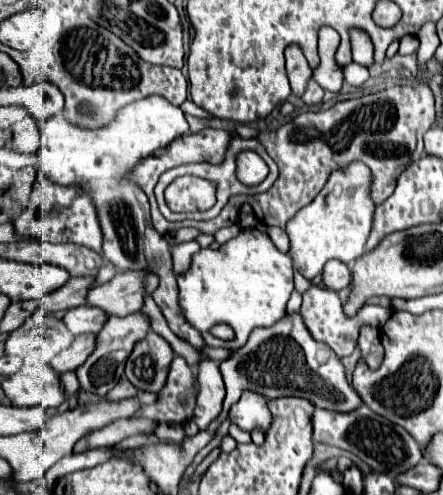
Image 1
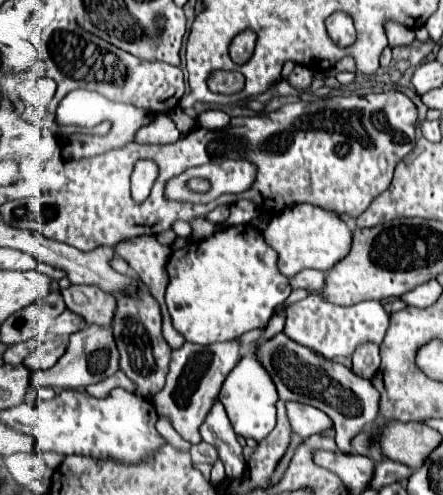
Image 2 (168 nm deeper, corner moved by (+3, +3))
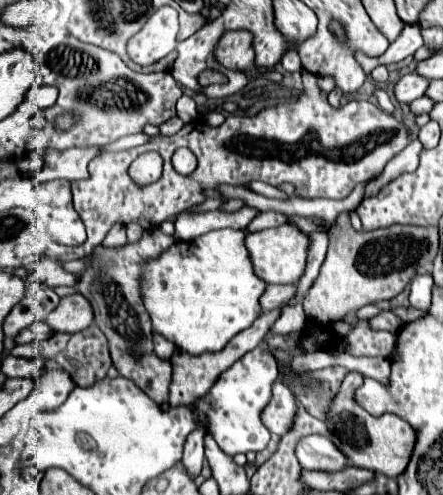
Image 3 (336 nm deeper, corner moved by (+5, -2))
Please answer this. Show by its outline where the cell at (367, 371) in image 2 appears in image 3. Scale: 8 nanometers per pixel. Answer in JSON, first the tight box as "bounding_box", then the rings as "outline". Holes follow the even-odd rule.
{"bounding_box":[325,371,415,477],"outline":[[[351,371],[343,379],[343,383],[327,411],[325,425],[331,431],[331,441],[337,445],[337,449],[341,449],[341,453],[345,453],[345,457],[349,459],[351,465],[369,469],[373,473],[383,473],[387,477],[397,477],[405,471],[409,457],[413,453],[415,431],[411,425],[407,425],[407,421],[399,419],[393,413],[373,417],[365,409],[361,409],[355,403],[355,389],[359,387],[361,381],[363,381],[363,375],[355,373],[355,371]]]}

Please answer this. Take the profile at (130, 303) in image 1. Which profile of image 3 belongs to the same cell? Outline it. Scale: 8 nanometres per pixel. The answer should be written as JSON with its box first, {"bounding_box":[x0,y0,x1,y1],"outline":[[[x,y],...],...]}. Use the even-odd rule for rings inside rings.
{"bounding_box":[41,293,93,333],"outline":[[[75,293],[75,295],[63,297],[59,305],[51,313],[47,313],[41,321],[49,325],[49,329],[53,329],[55,333],[59,331],[77,333],[91,325],[93,311],[91,311],[89,301],[85,301],[81,293]]]}

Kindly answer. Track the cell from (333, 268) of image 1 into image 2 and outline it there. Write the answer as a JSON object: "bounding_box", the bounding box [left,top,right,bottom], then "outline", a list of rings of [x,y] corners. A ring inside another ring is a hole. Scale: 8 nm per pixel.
{"bounding_box":[291,270,325,292],"outline":[[[303,270],[291,278],[291,288],[305,288],[309,292],[321,292],[325,288],[325,272]]]}

